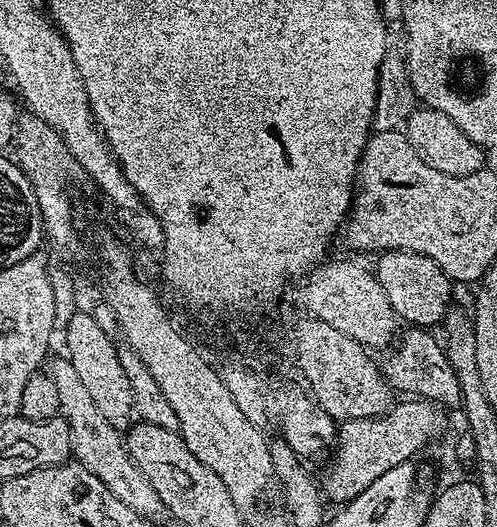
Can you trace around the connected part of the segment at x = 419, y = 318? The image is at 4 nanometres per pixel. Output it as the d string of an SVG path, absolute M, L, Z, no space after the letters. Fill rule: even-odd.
M386 250L378 258L373 273L388 298L390 311L414 327L431 328L435 323L438 325L449 310L447 298L443 294L444 272L429 267L425 256L411 252Z

